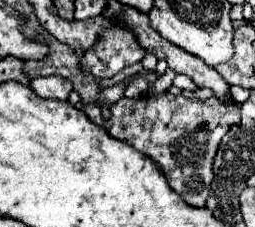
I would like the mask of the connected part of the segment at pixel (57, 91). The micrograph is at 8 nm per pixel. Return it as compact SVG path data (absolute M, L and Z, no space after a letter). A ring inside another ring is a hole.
M61 76L35 78L35 80L31 80L31 88L35 90L35 94L39 94L43 98L57 98L57 100L67 100L69 92L73 90L71 82Z

